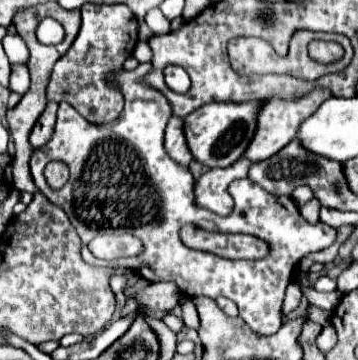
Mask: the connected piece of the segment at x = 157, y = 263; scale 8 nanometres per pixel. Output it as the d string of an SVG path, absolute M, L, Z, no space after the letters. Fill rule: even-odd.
M140 64L136 70L120 70L116 72L116 80L118 86L124 94L126 106L122 110L122 114L110 122L110 124L90 124L88 120L84 120L70 104L60 104L58 108L58 120L56 120L56 130L52 140L42 146L40 150L34 150L32 160L30 160L30 170L32 170L32 178L36 182L36 186L40 188L40 192L56 206L60 206L66 216L70 218L72 226L76 228L80 240L82 240L82 258L88 264L94 266L106 266L106 268L116 268L116 266L124 266L130 270L136 270L144 280L148 280L150 284L156 282L174 282L178 286L178 290L190 298L194 296L208 296L208 298L218 298L218 296L226 296L230 300L236 302L238 310L240 310L240 318L256 332L256 334L274 334L280 326L282 326L282 300L284 300L284 290L288 286L288 282L292 280L298 262L310 254L310 252L318 252L328 248L334 240L336 240L336 230L318 222L316 226L308 224L300 212L298 206L292 200L292 212L280 204L280 200L262 190L258 184L250 181L248 178L236 180L229 186L230 194L234 200L234 210L230 216L222 218L210 210L204 210L200 206L196 206L194 202L194 176L190 172L190 168L176 164L174 160L168 158L168 152L164 148L164 128L168 124L168 118L172 116L172 106L168 102L168 98L150 86L144 86L142 80L144 76L152 70L152 64ZM48 162L64 162L70 170L70 178L68 182L60 188L60 190L52 190L44 178L44 168ZM184 224L194 224L198 228L210 230L210 232L230 232L230 234L252 234L260 240L264 240L270 246L270 254L264 256L258 262L224 262L224 258L218 258L214 254L206 254L200 250L188 250L182 242L180 242L180 228ZM122 232L130 232L134 236L138 236L144 242L146 252L136 256L136 258L122 258L116 262L106 262L106 260L98 260L92 256L92 252L88 250L88 242L98 236L98 234L122 234Z

